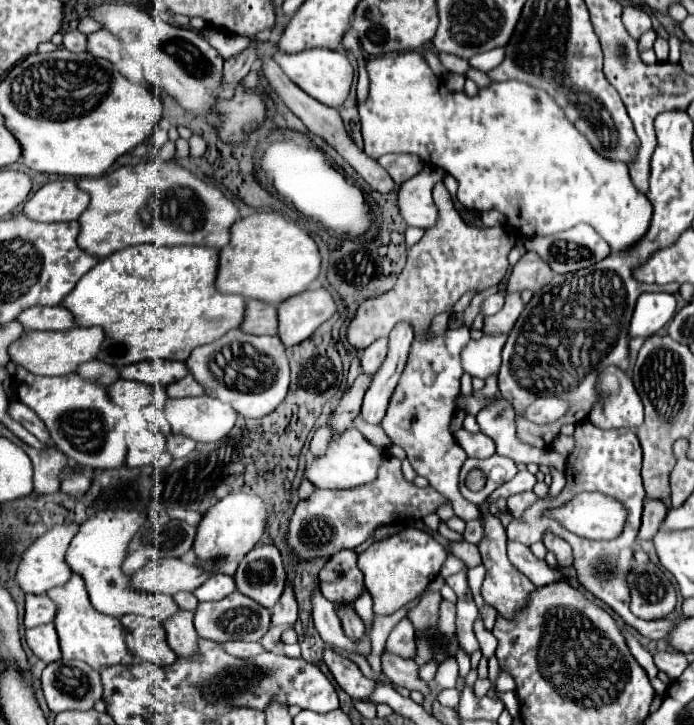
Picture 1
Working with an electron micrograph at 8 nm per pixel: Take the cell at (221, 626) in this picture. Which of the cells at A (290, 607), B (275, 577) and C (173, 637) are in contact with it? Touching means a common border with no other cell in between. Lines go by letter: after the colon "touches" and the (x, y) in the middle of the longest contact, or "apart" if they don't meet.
A: touches (270, 617)
B: touches (253, 599)
C: touches (194, 626)

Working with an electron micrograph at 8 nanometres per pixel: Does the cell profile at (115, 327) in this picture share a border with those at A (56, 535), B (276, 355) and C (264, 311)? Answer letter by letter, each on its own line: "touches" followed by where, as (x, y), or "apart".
A: apart
B: touches (210, 342)
C: touches (243, 314)

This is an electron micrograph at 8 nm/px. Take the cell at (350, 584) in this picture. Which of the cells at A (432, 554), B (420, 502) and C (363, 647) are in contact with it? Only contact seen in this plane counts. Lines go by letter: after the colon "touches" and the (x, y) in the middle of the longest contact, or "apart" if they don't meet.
A: touches (360, 570)
B: touches (340, 551)
C: touches (326, 597)

